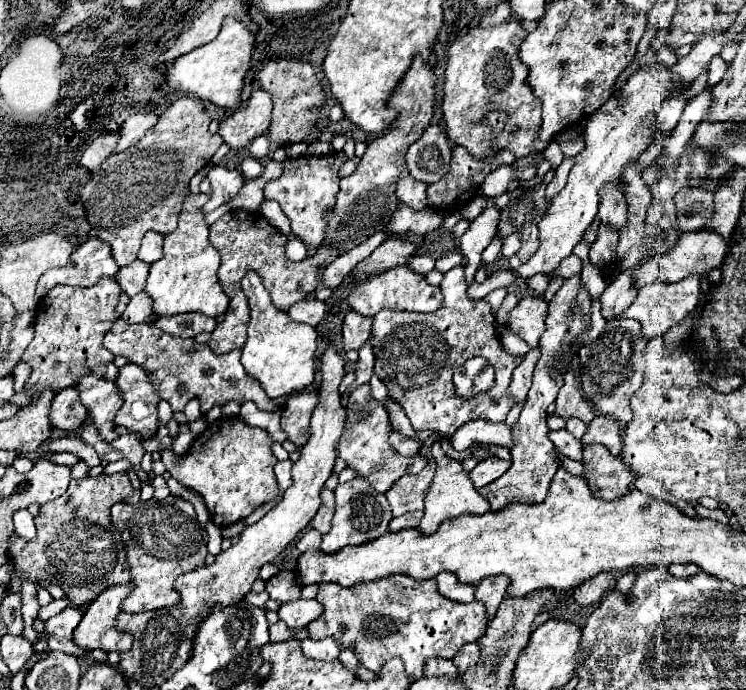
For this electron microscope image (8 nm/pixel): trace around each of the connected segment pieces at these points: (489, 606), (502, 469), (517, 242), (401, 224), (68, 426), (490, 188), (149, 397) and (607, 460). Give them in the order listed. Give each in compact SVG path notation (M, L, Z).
M487 577L475 587L475 599L485 603L489 619L493 619L493 615L497 613L497 605L507 595L505 593L507 585L509 585L509 579L505 577Z
M491 457L491 459L485 459L481 461L469 475L469 479L473 481L473 485L479 489L479 487L485 487L489 483L493 483L495 479L499 479L501 475L505 475L511 467L511 461L503 461L503 459L497 459L497 457Z
M509 235L505 241L503 241L503 257L513 257L517 251L521 249L521 239L517 235Z
M401 205L389 219L387 229L393 235L407 235L407 233L425 235L425 233L437 229L441 225L441 221L443 221L443 217L435 211L429 211L429 209L413 211L411 207Z
M75 387L63 389L53 397L49 419L53 427L63 429L63 431L79 429L79 425L87 419L87 411L81 405Z
M499 165L497 169L489 171L485 181L481 183L481 193L485 197L499 197L505 193L511 181L521 181L521 179L531 179L535 175L535 167L521 167L517 169L515 165Z
M127 363L125 367L119 369L115 387L123 399L123 405L115 415L115 425L121 425L135 435L151 437L155 435L159 423L157 419L159 397L145 377L147 377L145 371L133 363Z
M599 443L583 447L583 467L585 479L591 491L607 501L629 493L629 485L635 481L629 467L621 457L609 455Z

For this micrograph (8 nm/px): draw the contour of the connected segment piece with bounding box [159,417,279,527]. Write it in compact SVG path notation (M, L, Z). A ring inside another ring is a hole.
M223 417L199 435L185 455L177 457L171 449L161 449L159 453L167 473L203 497L211 521L217 527L227 527L245 519L279 493L273 475L277 459L271 453L271 443L267 431L249 427L241 417Z

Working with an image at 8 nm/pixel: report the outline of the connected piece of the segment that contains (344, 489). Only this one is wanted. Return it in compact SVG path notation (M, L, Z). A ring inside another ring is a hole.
M355 477L347 483L337 485L335 507L337 509L335 509L335 517L331 523L331 531L325 533L323 541L321 541L321 551L327 555L337 553L347 545L361 545L361 543L377 539L379 535L383 535L387 531L387 525L393 519L385 495L373 491L373 487L369 487L369 483L363 477ZM353 501L357 501L357 505L353 505Z

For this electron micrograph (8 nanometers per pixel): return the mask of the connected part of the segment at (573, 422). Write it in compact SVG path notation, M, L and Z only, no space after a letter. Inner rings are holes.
M567 419L567 425L565 429L575 437L575 439L581 439L587 431L587 425L581 421L581 419Z

